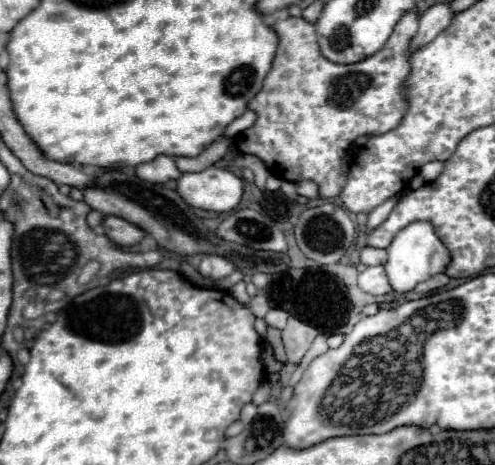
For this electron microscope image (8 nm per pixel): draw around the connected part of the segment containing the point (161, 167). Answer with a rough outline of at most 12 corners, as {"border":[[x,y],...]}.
{"border":[[159,155],[137,165],[137,177],[151,183],[179,179],[173,157]]}

